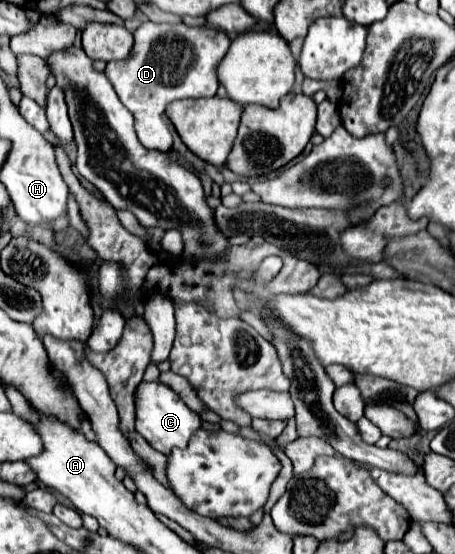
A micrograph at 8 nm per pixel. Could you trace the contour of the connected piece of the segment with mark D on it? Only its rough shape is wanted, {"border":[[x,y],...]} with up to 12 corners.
{"border":[[145,22],[107,62],[139,142],[171,150],[165,108],[215,96],[225,32]]}

